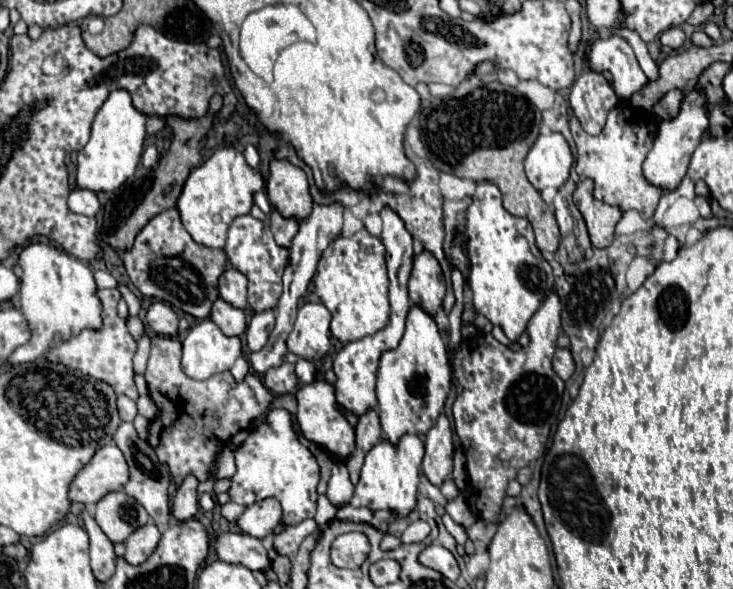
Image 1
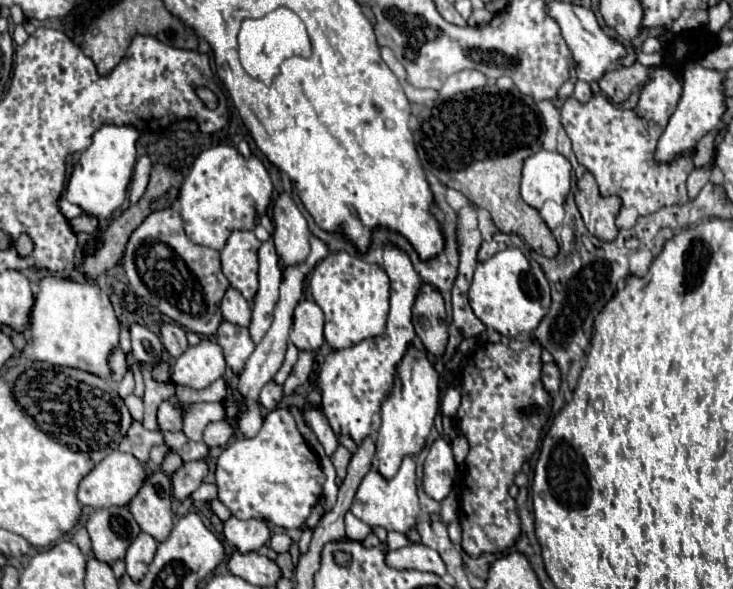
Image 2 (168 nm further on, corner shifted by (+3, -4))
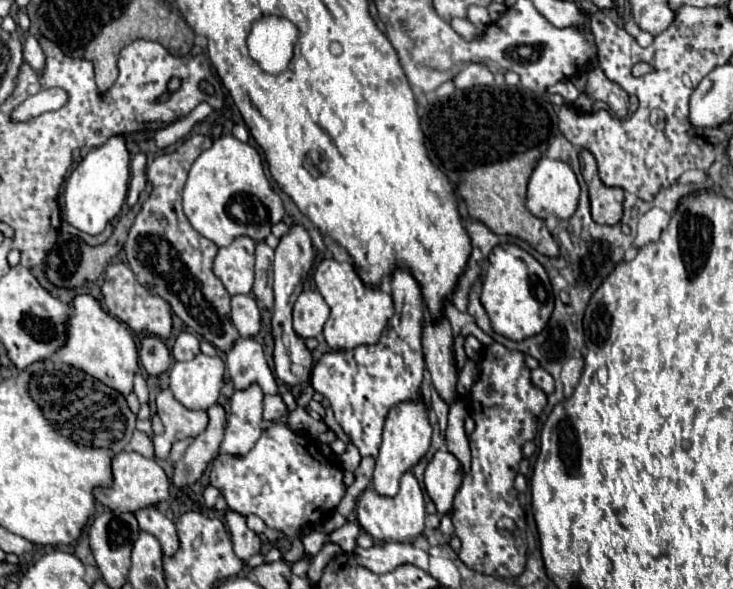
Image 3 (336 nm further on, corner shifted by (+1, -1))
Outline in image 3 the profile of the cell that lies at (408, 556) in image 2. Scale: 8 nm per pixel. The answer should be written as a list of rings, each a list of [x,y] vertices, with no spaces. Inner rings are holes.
[[[384,543],[374,545],[370,549],[356,547],[354,555],[360,561],[360,565],[368,567],[374,573],[390,573],[404,563],[412,563],[428,571],[428,553],[416,547],[414,543]]]

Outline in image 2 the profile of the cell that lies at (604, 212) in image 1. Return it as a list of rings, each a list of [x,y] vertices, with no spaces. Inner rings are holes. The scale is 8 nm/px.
[[[584,172],[584,176],[578,180],[576,204],[578,204],[578,210],[582,214],[586,228],[594,236],[598,236],[600,240],[616,238],[618,234],[616,216],[620,212],[622,200],[618,196],[602,196],[590,172]]]

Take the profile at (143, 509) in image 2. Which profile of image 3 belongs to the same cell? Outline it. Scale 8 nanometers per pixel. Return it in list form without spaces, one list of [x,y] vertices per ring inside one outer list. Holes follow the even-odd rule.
[[[150,505],[146,509],[140,509],[136,513],[138,525],[142,531],[152,533],[166,555],[172,555],[178,549],[178,535],[176,535],[176,525],[160,511],[160,505]]]

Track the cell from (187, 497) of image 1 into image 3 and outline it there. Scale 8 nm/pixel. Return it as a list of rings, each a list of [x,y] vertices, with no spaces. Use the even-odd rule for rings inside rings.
[[[212,405],[208,409],[208,417],[210,417],[208,429],[194,439],[194,443],[186,449],[184,457],[176,461],[172,467],[170,481],[178,489],[192,487],[196,481],[200,481],[204,469],[220,451],[220,443],[224,437],[224,425],[226,425],[224,409],[220,405]]]

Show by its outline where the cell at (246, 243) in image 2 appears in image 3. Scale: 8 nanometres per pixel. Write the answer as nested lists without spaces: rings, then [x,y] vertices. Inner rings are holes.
[[[236,237],[232,245],[220,247],[214,257],[214,273],[230,295],[250,293],[254,285],[254,247],[252,237]]]

